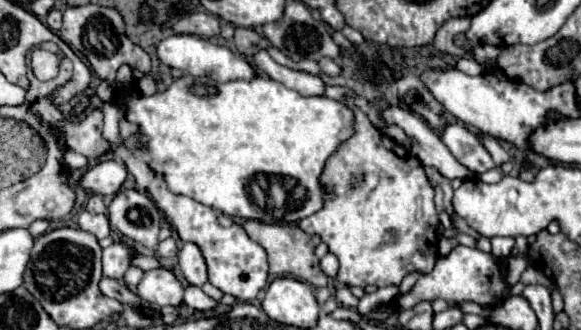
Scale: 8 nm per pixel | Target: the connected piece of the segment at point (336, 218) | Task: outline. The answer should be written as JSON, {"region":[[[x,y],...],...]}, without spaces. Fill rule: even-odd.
{"region":[[[349,98],[341,100],[353,110],[353,138],[341,146],[325,162],[321,186],[325,186],[325,206],[303,218],[299,226],[315,232],[339,258],[337,282],[345,286],[389,286],[401,284],[405,274],[431,272],[437,262],[437,210],[433,204],[433,186],[429,184],[421,162],[411,156],[393,138],[377,130]]]}

